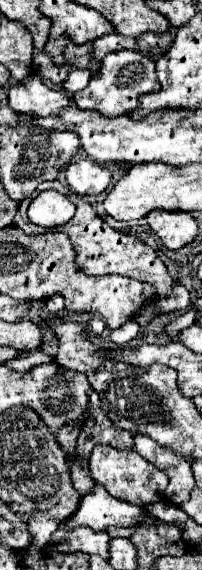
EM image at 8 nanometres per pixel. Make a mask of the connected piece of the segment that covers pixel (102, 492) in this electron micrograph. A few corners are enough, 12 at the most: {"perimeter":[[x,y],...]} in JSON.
{"perimeter":[[103,486],[83,496],[63,528],[89,526],[129,538],[137,524],[157,522],[141,506]]}

